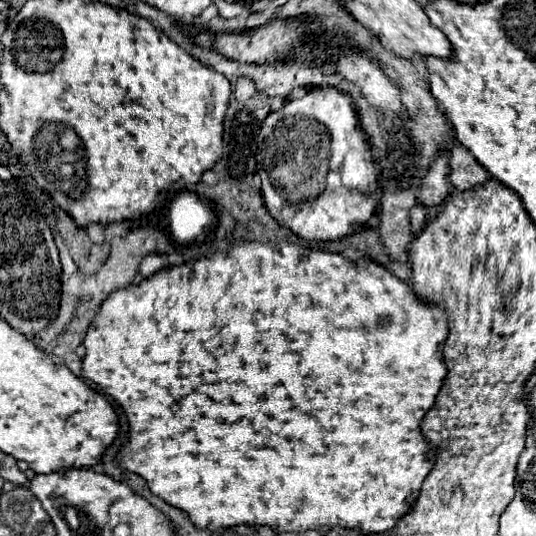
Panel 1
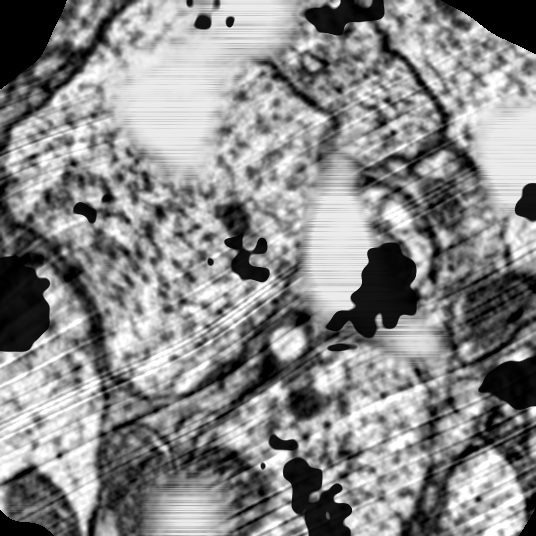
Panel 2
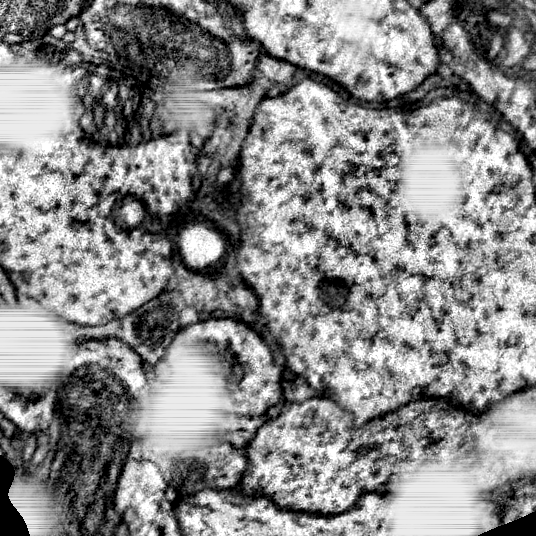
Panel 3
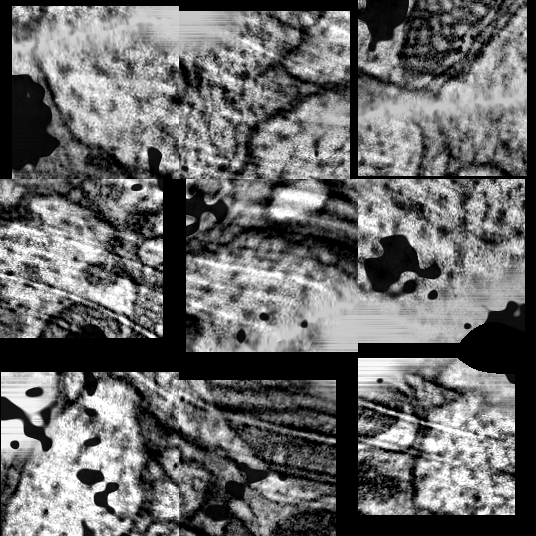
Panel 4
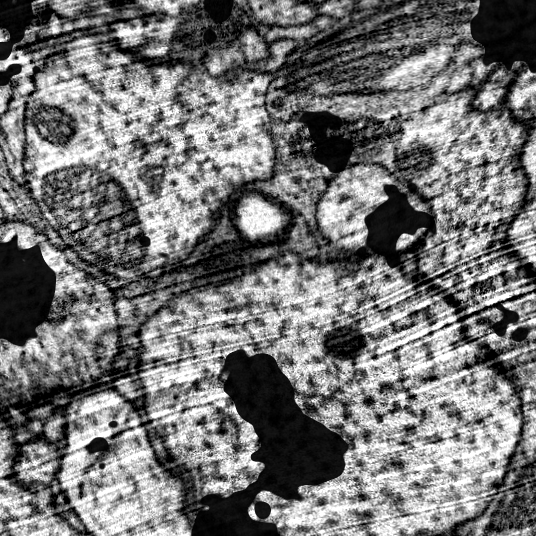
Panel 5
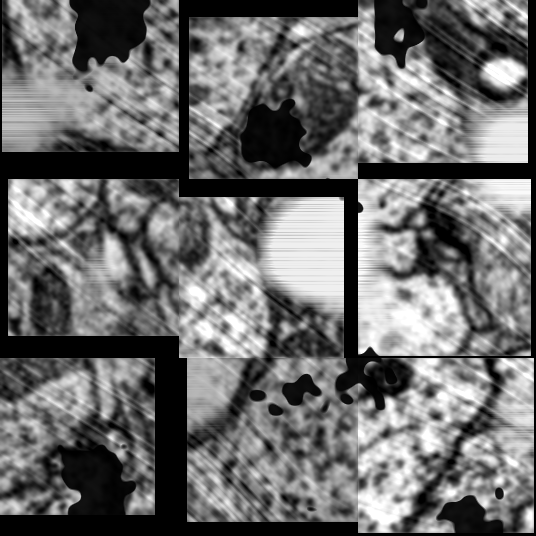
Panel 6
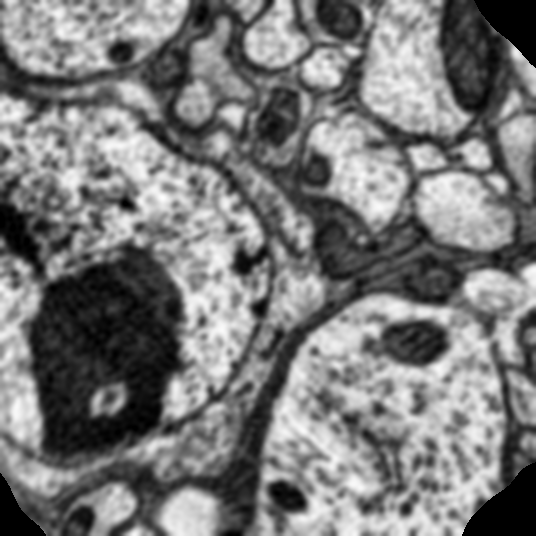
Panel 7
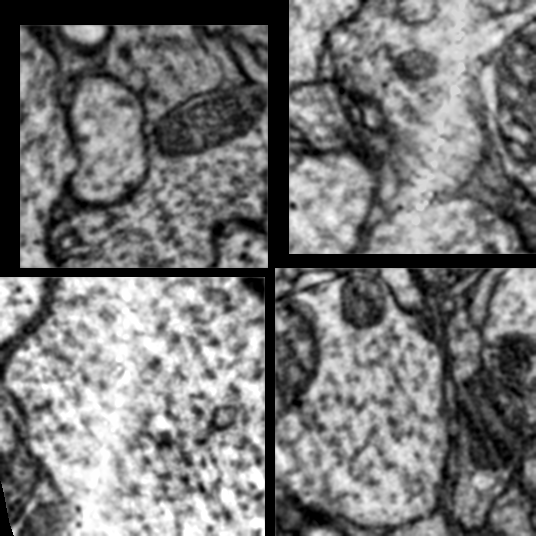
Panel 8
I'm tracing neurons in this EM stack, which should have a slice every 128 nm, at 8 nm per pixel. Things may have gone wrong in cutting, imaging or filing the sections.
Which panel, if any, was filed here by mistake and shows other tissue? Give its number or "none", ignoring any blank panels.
7

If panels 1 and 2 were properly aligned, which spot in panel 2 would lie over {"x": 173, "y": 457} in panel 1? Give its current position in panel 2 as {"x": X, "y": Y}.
{"x": 47, "y": 212}

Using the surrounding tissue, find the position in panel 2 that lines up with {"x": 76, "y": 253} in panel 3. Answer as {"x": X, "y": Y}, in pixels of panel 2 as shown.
{"x": 372, "y": 420}

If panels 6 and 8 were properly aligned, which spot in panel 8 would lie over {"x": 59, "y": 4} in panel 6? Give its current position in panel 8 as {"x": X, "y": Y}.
{"x": 79, "y": 404}

